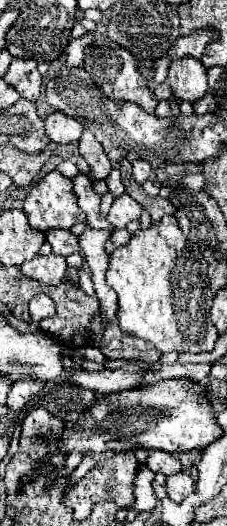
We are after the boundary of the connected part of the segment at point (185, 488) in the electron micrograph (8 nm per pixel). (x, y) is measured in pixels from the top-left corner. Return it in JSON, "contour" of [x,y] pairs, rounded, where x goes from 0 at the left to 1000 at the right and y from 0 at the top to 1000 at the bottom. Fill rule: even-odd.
{"contour":[[[784,897],[731,909],[731,939],[767,954],[802,954],[855,932],[855,924],[855,913],[819,897]]]}

